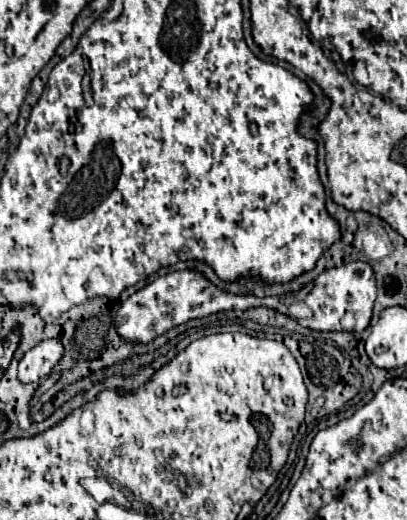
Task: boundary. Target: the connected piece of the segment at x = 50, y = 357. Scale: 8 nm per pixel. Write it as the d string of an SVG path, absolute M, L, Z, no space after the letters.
M44 340L32 350L24 354L24 358L18 364L18 380L22 384L38 382L40 378L46 378L60 360L60 354L64 354L64 348L56 340Z

